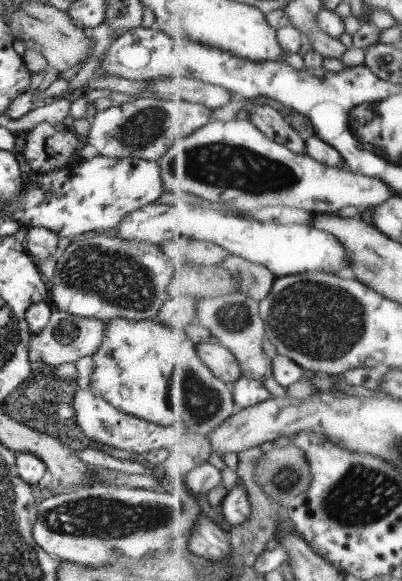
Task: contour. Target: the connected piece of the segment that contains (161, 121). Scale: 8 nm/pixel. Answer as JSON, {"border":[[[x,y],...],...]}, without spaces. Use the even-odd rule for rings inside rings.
{"border":[[[143,95],[133,102],[97,111],[89,120],[85,144],[90,145],[97,156],[107,159],[134,158],[156,162],[176,139],[184,143],[187,136],[212,122],[211,111],[205,104],[165,101]]]}

